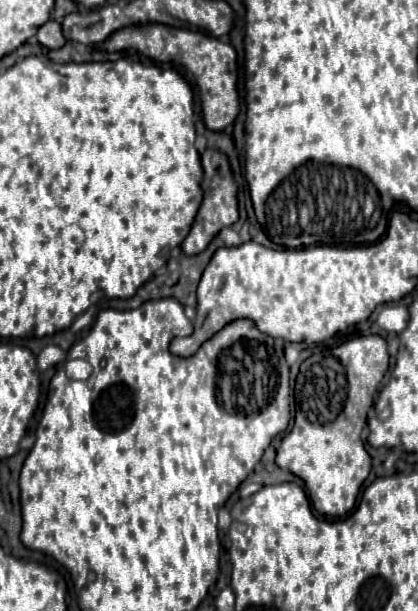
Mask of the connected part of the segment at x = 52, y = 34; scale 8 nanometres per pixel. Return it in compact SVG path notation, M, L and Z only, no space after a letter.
M47 20L39 30L37 30L37 40L45 48L61 48L65 44L65 36L61 34L61 24L55 20Z

